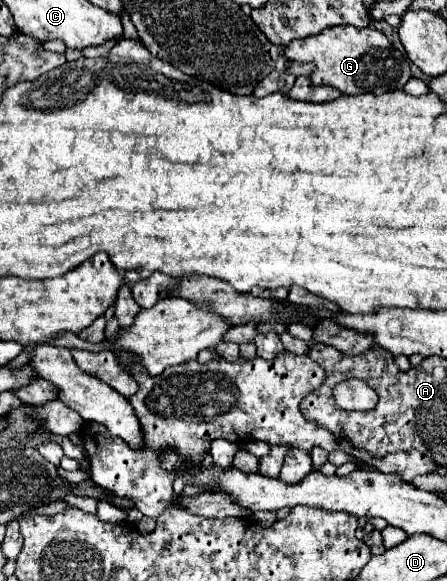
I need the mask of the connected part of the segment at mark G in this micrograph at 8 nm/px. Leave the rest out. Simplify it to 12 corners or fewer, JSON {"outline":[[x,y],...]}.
{"outline":[[328,27],[286,45],[312,85],[382,95],[410,79],[374,27]]}

